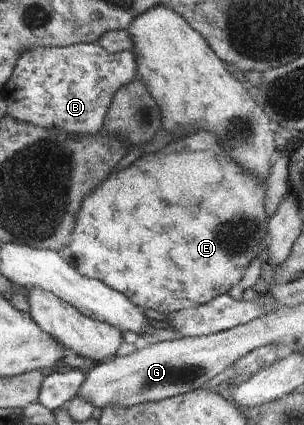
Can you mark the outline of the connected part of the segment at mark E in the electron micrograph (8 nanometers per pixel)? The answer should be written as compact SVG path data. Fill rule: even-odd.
M204 130L194 132L192 136L186 138L178 138L172 144L160 148L154 154L144 154L140 156L134 164L130 164L124 170L114 172L110 178L106 178L98 188L94 188L80 205L80 210L76 214L76 224L71 232L70 250L74 253L76 261L76 270L85 277L104 282L106 286L122 292L130 302L134 302L140 308L152 308L160 314L168 314L168 312L176 312L182 308L190 308L192 304L206 304L209 300L216 296L227 293L232 286L235 286L242 280L244 270L252 260L259 256L265 247L266 222L269 222L266 216L266 208L264 208L264 181L250 176L248 172L244 172L240 168L240 164L236 164L234 160L230 162L228 158L220 158L212 148L206 148L206 140Z

